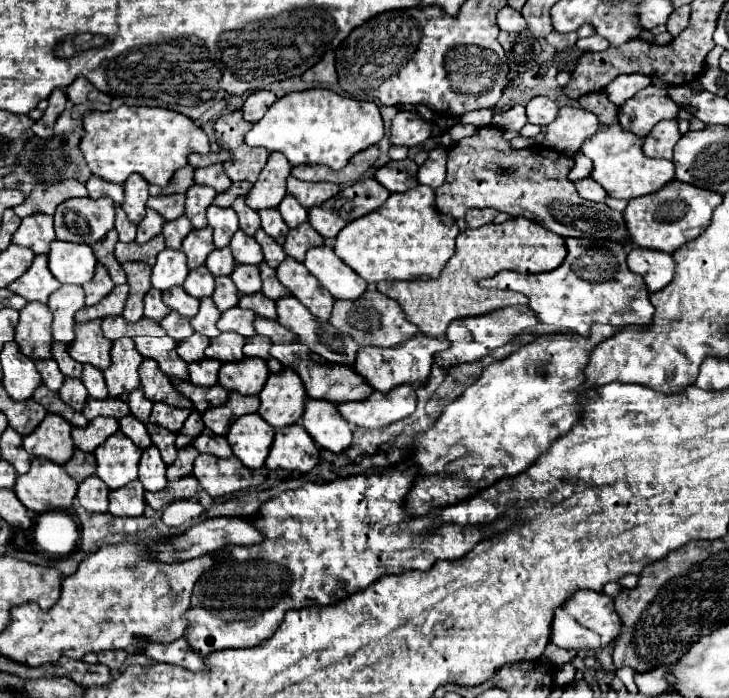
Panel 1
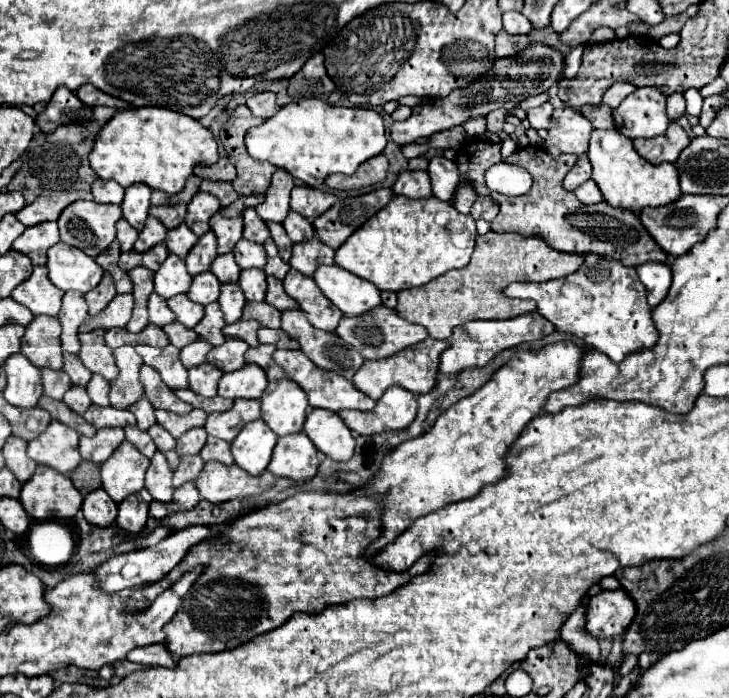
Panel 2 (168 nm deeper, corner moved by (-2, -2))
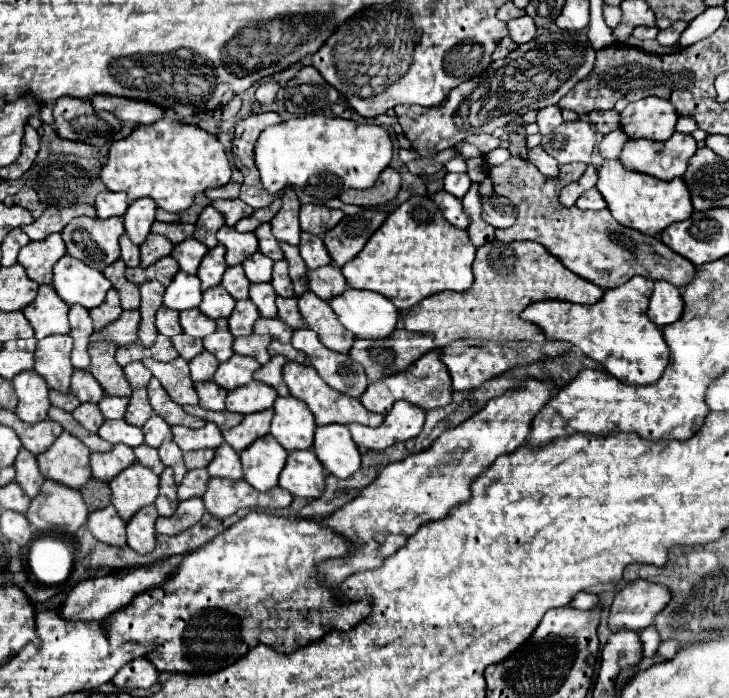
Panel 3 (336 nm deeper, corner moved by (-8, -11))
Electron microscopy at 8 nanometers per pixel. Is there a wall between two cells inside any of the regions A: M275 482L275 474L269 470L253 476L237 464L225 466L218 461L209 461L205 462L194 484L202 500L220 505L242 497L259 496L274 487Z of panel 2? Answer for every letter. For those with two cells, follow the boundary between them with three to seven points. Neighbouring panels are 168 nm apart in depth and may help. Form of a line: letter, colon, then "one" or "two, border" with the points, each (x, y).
A: one

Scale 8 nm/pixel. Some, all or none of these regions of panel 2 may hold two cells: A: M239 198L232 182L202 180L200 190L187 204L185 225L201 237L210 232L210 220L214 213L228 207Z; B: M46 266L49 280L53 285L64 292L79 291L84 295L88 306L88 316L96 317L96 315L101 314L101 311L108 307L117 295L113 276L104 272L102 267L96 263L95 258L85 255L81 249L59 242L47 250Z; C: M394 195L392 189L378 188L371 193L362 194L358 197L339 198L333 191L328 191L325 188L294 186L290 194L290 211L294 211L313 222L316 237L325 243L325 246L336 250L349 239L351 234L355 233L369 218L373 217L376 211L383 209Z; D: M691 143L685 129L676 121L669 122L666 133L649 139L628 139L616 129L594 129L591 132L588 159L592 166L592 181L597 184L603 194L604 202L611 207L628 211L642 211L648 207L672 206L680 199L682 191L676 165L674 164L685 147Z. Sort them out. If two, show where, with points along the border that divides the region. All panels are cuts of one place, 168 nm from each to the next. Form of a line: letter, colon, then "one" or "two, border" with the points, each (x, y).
A: two, border (199, 190), (210, 193), (217, 200), (221, 208)
B: two, border (104, 272), (98, 283), (84, 296)
C: two, border (338, 197), (327, 210), (319, 214), (313, 221)
D: two, border (632, 140), (633, 148), (653, 164), (657, 165), (666, 161), (673, 164)

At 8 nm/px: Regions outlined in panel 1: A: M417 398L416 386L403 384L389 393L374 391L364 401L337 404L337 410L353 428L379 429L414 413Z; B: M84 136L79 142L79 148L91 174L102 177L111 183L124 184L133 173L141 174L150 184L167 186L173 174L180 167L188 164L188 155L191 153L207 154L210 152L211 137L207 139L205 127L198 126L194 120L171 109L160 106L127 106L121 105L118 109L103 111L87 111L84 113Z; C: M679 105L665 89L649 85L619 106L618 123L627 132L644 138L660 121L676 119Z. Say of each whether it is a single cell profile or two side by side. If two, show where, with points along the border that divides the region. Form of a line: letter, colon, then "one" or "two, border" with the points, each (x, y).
A: one
B: one
C: one

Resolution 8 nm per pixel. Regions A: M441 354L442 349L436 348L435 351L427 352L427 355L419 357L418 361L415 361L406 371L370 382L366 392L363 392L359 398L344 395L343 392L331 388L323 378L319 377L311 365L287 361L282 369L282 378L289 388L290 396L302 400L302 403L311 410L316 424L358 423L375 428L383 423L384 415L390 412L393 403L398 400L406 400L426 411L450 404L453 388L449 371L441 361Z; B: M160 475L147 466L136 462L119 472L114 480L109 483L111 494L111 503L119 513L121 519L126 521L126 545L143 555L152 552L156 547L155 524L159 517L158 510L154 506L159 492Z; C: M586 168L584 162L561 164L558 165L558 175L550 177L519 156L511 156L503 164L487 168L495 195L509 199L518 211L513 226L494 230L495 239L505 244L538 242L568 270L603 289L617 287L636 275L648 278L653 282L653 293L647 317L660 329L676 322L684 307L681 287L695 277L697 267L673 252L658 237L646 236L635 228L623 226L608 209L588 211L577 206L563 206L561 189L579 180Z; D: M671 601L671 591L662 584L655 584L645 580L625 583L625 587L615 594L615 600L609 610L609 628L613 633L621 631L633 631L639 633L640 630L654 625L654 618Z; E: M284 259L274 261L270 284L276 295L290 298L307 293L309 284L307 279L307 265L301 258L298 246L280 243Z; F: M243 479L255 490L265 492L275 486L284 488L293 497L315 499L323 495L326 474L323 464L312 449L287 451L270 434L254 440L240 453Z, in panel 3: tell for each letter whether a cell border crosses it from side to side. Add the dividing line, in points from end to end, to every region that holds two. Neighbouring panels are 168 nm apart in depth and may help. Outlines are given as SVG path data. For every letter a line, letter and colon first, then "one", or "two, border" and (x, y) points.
A: two, border (359, 398), (360, 402), (368, 410), (383, 415)
B: two, border (153, 504), (141, 507), (126, 521)
C: two, border (653, 282), (662, 279), (680, 288)
D: one
E: two, border (283, 259), (287, 262), (287, 273), (293, 285), (294, 294)
F: two, border (288, 451), (284, 466), (278, 476), (278, 484)

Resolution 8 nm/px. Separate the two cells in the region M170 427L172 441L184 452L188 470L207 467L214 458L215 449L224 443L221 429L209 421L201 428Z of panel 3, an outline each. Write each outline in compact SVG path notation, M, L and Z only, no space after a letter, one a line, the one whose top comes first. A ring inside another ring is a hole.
M206 421L201 428L187 428L187 426L170 426L172 441L179 446L182 452L202 450L207 448L217 449L223 444L222 431L216 424Z
M215 449L191 450L184 452L184 464L188 470L207 467L214 458Z

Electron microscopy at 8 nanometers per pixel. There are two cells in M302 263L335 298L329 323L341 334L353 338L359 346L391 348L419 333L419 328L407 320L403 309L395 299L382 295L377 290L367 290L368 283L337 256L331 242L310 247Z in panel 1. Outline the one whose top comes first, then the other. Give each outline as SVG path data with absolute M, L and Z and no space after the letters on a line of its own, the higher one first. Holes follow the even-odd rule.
M331 242L310 247L302 263L335 300L355 300L367 290L368 283L337 256Z
M365 290L365 293L355 300L336 299L332 307L331 318L328 320L338 332L353 338L359 346L391 348L419 333L419 328L407 320L399 303L387 295L378 293L377 290Z

